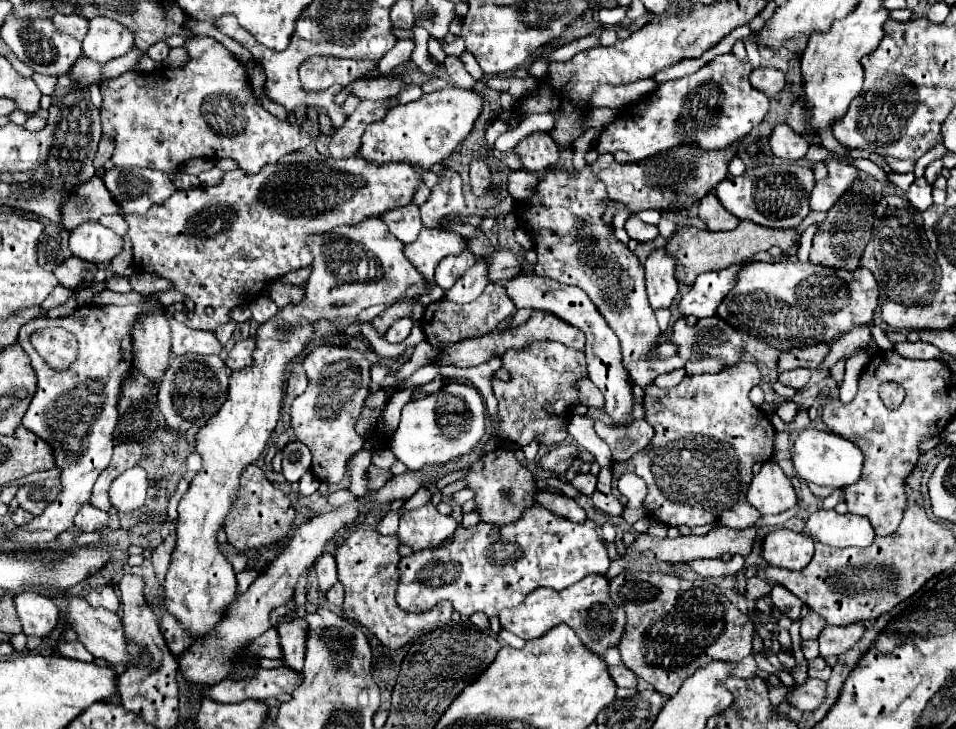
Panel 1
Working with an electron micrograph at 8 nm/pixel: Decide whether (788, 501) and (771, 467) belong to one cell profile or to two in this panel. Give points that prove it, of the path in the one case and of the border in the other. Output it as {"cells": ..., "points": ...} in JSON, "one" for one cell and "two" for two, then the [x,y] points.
{"cells":"one","points":[[780,483]]}

